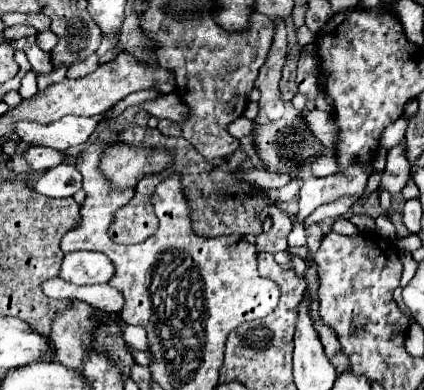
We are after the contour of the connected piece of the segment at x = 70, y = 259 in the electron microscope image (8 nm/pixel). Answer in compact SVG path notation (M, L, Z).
M76 251L64 257L58 277L74 285L108 283L114 275L114 265L102 253Z

